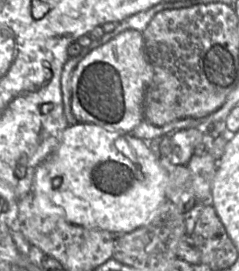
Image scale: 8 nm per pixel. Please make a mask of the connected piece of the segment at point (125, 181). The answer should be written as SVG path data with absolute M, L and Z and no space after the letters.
M77 123L65 129L59 148L36 168L32 194L35 207L44 216L60 216L71 224L108 231L118 236L151 220L167 199L168 180L169 170L158 162L148 142L134 137L131 132Z

